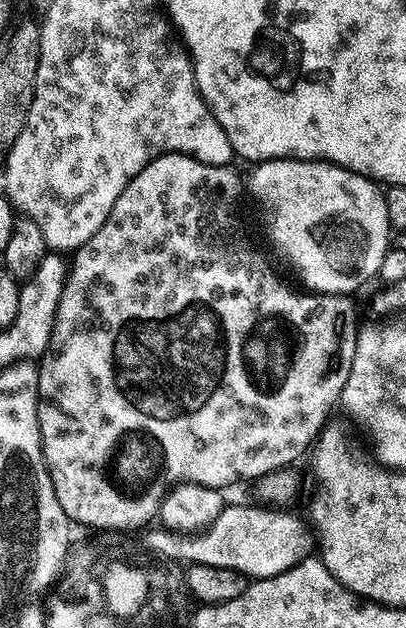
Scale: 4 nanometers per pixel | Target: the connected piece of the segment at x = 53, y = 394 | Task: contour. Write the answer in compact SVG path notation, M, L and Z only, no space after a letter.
M159 155L125 185L121 197L113 205L109 217L105 217L105 225L85 241L78 251L74 252L73 260L69 265L67 285L61 295L58 311L55 314L55 324L49 345L45 353L38 360L39 368L39 428L41 429L41 445L43 446L43 456L45 465L49 469L49 477L53 481L53 489L57 493L57 501L61 501L61 509L71 518L72 524L88 523L91 527L139 527L142 523L147 523L150 519L154 520L159 514L159 502L163 499L168 489L181 483L200 483L206 487L217 487L228 489L234 483L239 483L242 479L252 479L258 481L271 471L282 471L290 468L294 459L299 459L308 452L308 449L315 442L324 424L328 422L330 411L335 402L343 399L345 381L349 381L349 369L353 369L353 357L355 356L355 341L357 338L357 326L355 327L355 303L354 298L344 295L317 295L314 293L302 293L298 295L291 287L286 287L281 280L275 276L275 271L243 240L241 232L235 228L235 202L239 199L239 187L235 184L234 166L214 167L208 163L197 161L188 155Z

